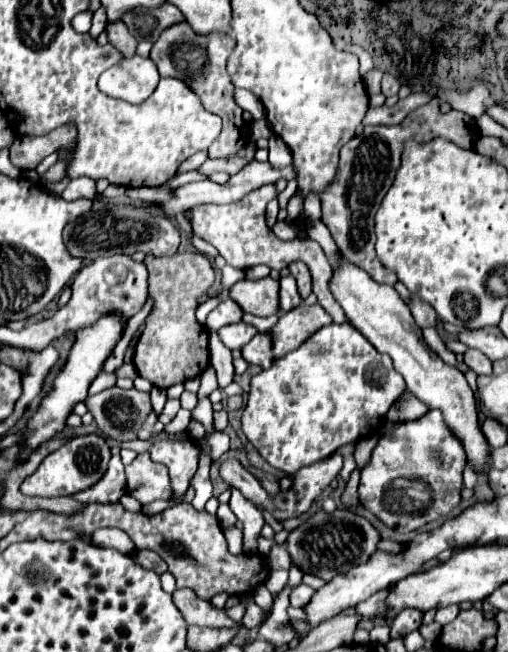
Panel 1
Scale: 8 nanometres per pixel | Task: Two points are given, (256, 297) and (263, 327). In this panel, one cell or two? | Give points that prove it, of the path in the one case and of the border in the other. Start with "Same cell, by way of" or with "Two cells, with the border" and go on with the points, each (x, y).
Two cells, with the border (245, 312), (260, 317), (279, 316)

